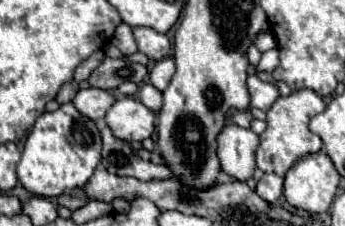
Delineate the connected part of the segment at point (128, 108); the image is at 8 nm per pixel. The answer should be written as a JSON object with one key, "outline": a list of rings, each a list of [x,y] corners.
{"outline":[[[123,97],[107,111],[105,123],[113,135],[123,141],[143,141],[155,129],[155,113],[133,97]]]}

